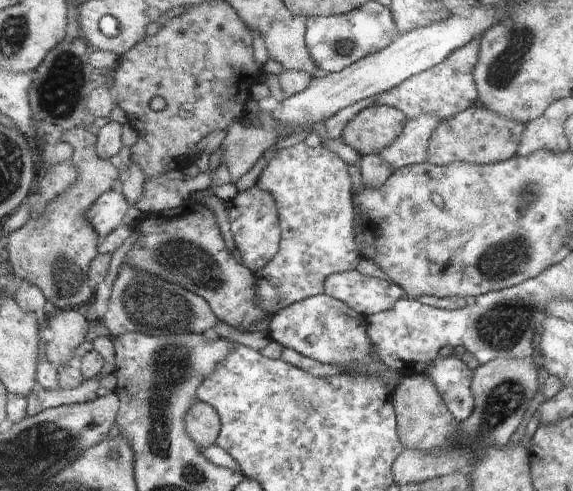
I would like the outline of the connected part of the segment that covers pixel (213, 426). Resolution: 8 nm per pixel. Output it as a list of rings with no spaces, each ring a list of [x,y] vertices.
[[[198,400],[186,412],[185,428],[196,446],[208,448],[215,444],[218,438],[221,421],[211,405]]]

